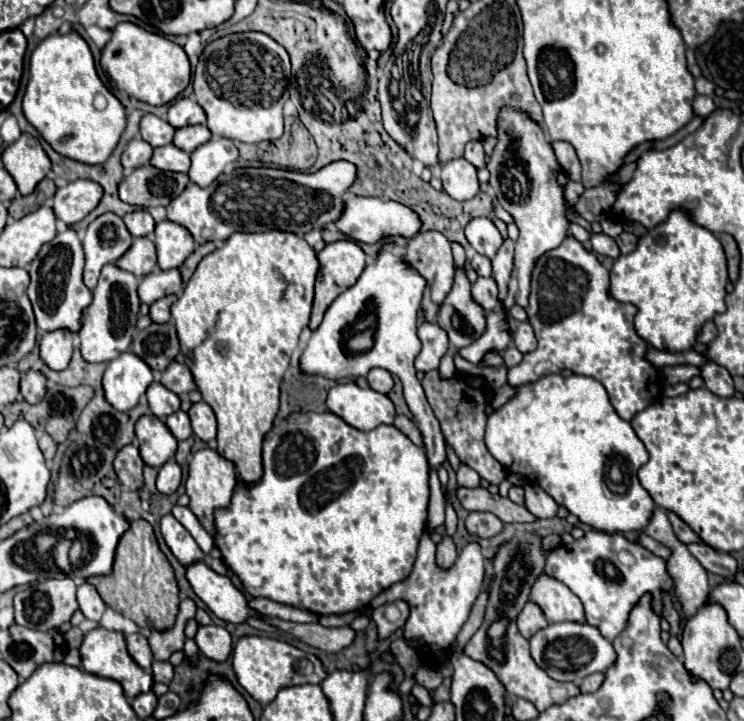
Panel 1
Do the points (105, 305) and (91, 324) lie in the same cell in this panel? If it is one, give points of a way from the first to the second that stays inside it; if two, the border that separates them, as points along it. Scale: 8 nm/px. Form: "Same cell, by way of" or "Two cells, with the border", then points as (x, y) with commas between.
Same cell, by way of (102, 317)

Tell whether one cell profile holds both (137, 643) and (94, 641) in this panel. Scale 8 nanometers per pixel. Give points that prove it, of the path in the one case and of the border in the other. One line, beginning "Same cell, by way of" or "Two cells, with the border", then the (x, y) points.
Two cells, with the border (125, 637), (127, 643), (127, 650), (130, 654), (130, 657), (132, 657), (132, 659), (134, 659), (134, 661), (146, 673), (152, 673)

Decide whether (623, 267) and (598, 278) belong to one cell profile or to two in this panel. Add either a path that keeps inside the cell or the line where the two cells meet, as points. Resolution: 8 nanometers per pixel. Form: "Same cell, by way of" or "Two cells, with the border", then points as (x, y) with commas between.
Two cells, with the border (610, 267), (610, 293), (616, 301), (631, 303), (638, 308), (638, 312), (634, 317), (634, 327), (636, 333), (648, 344)

